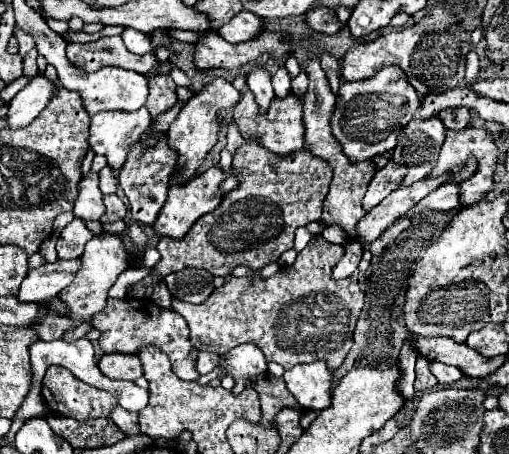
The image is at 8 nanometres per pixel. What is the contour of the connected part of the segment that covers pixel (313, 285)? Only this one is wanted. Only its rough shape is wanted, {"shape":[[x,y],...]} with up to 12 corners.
{"shape":[[315,235],[273,277],[173,297],[199,351],[337,369],[363,307]]}

